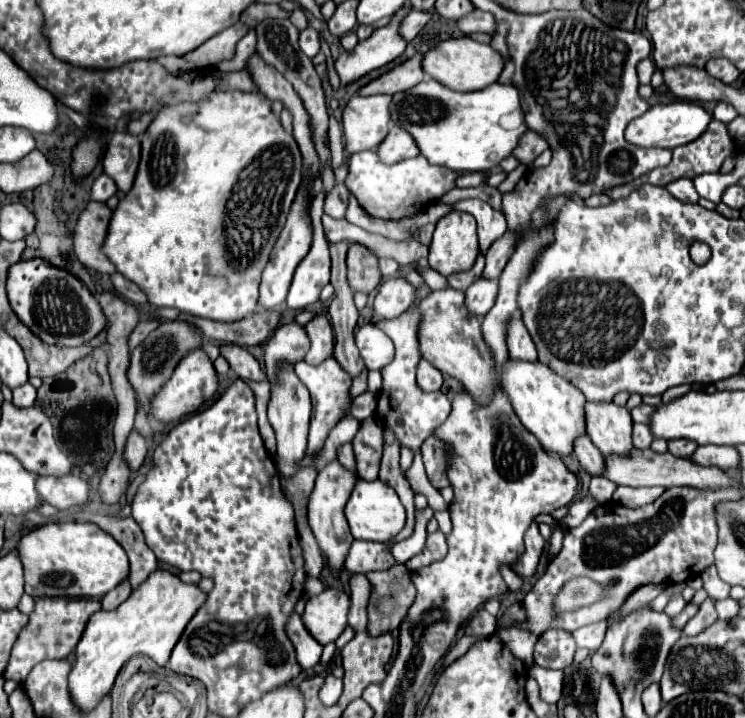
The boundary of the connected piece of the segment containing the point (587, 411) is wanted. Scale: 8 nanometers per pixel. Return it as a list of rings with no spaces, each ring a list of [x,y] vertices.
[[[588,401],[584,407],[584,415],[586,415],[586,433],[604,455],[630,453],[632,419],[628,409],[620,409],[616,403]]]

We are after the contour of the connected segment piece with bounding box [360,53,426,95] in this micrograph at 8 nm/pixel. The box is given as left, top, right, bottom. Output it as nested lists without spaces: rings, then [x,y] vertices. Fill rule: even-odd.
[[[416,53],[406,63],[394,67],[392,71],[384,73],[382,77],[378,77],[378,79],[370,81],[366,87],[362,87],[360,95],[378,95],[378,93],[396,95],[396,93],[412,89],[414,85],[418,85],[424,79],[426,79],[426,73],[422,69],[422,55]]]

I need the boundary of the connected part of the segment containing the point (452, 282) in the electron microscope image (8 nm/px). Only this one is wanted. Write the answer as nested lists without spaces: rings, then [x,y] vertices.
[[[480,253],[472,269],[468,269],[468,271],[464,271],[464,273],[454,273],[454,275],[450,275],[446,281],[448,281],[450,287],[456,287],[456,289],[460,289],[460,291],[466,291],[468,285],[472,285],[472,281],[476,281],[476,279],[482,275],[482,269],[484,269],[484,255]]]

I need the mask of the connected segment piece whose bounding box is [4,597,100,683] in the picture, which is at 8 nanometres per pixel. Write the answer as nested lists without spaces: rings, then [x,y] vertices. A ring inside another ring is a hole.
[[[40,597],[40,599],[36,599],[34,611],[30,613],[30,621],[20,631],[20,635],[12,647],[4,677],[22,683],[36,663],[40,663],[44,659],[70,657],[70,653],[74,651],[76,643],[82,637],[82,631],[84,631],[88,619],[96,611],[100,611],[98,599],[64,599],[64,597]]]

